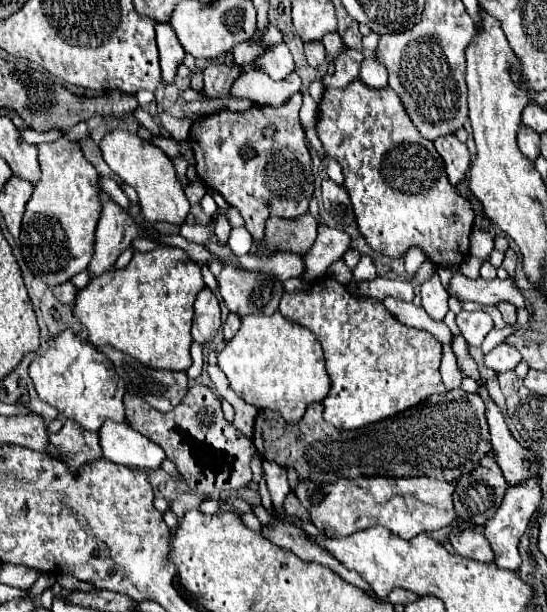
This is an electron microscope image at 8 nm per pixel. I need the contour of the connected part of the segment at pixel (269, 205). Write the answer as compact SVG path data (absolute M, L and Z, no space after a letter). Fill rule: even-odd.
M295 93L281 107L255 105L243 113L205 115L191 127L189 143L195 151L197 175L207 187L219 191L225 201L241 213L245 219L245 229L259 247L257 253L261 259L277 253L269 251L265 245L267 219L297 219L309 211L313 171L305 133L299 123L301 99L301 93ZM269 123L277 127L277 135L273 139L265 139L261 135L263 127Z

